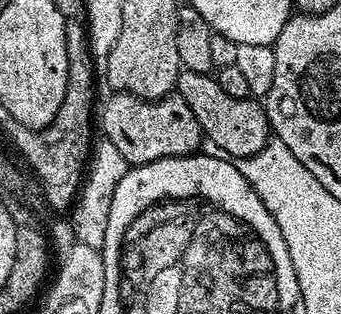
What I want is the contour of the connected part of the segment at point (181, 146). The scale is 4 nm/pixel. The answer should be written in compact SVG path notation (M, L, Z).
M116 93L111 97L113 99L105 105L104 112L101 115L99 112L98 123L99 126L100 123L104 126L103 138L110 140L118 148L118 153L122 153L122 157L129 165L149 163L166 157L182 157L201 150L202 136L198 117L194 117L190 105L186 105L186 101L182 101L180 95L173 93L165 95L162 99L139 99L137 95Z

